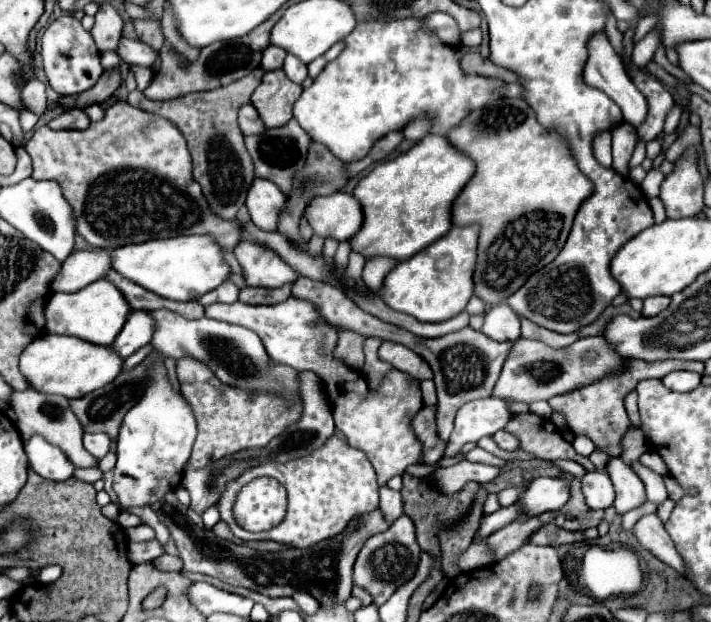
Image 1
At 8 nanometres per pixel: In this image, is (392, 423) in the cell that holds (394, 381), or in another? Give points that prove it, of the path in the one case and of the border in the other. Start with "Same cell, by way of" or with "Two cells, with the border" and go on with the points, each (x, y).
Same cell, by way of (401, 405)

